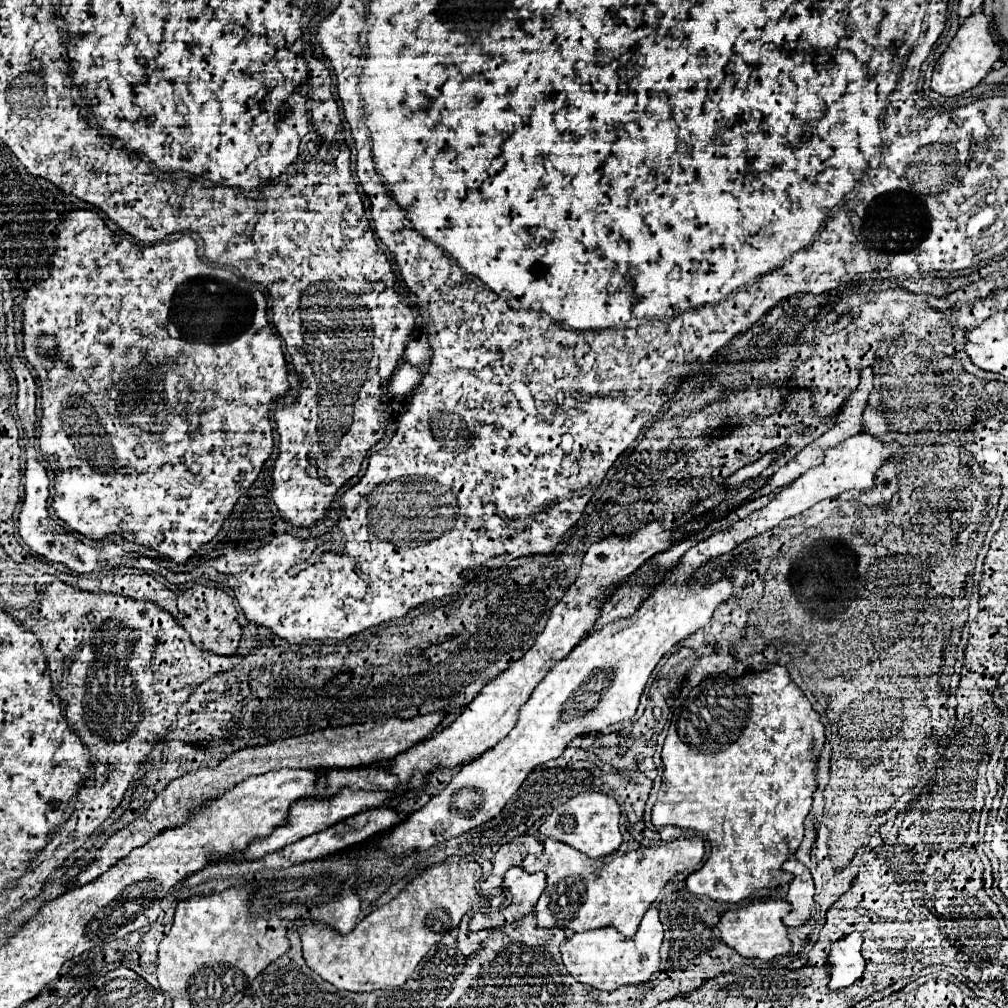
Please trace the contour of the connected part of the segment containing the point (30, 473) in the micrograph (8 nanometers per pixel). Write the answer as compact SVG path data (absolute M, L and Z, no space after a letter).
M28 457L26 461L26 483L24 483L24 505L20 511L20 537L24 543L38 555L46 557L48 561L62 563L68 569L76 573L88 573L88 571L110 571L118 567L132 567L132 557L140 557L132 551L126 551L118 543L104 543L104 545L86 545L78 541L72 533L68 533L62 525L58 525L54 519L48 515L48 473L46 469L38 463L36 457Z

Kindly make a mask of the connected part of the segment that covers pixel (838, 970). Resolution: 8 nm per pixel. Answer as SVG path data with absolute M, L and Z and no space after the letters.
M854 931L844 939L832 945L828 963L830 963L830 989L842 989L852 985L856 979L862 977L866 961L860 953L862 947L862 933Z

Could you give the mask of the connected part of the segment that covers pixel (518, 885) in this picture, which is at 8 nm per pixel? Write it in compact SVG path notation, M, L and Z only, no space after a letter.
M514 867L506 873L504 885L512 893L512 903L518 907L522 915L526 915L534 909L534 905L538 903L538 897L542 895L542 889L546 885L546 875L528 873L522 867Z

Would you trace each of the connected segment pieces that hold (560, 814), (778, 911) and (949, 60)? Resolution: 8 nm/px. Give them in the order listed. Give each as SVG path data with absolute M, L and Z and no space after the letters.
M582 793L570 799L568 803L556 807L540 827L540 835L568 843L574 849L586 853L588 857L604 857L614 853L622 843L618 821L620 821L620 807L612 797L604 793Z
M758 901L740 909L730 909L720 917L718 929L722 933L722 941L732 947L742 957L760 959L764 963L772 961L778 955L786 955L792 949L792 941L788 939L788 927L782 923L784 915L790 911L790 903L782 901Z
M978 11L978 13L970 15L968 19L964 19L956 37L950 41L948 49L942 53L942 57L934 65L932 89L946 97L960 95L960 93L976 87L986 77L986 73L992 69L994 61L998 61L998 59L1000 59L1000 47L994 41L994 35L990 29L990 17L984 11Z

